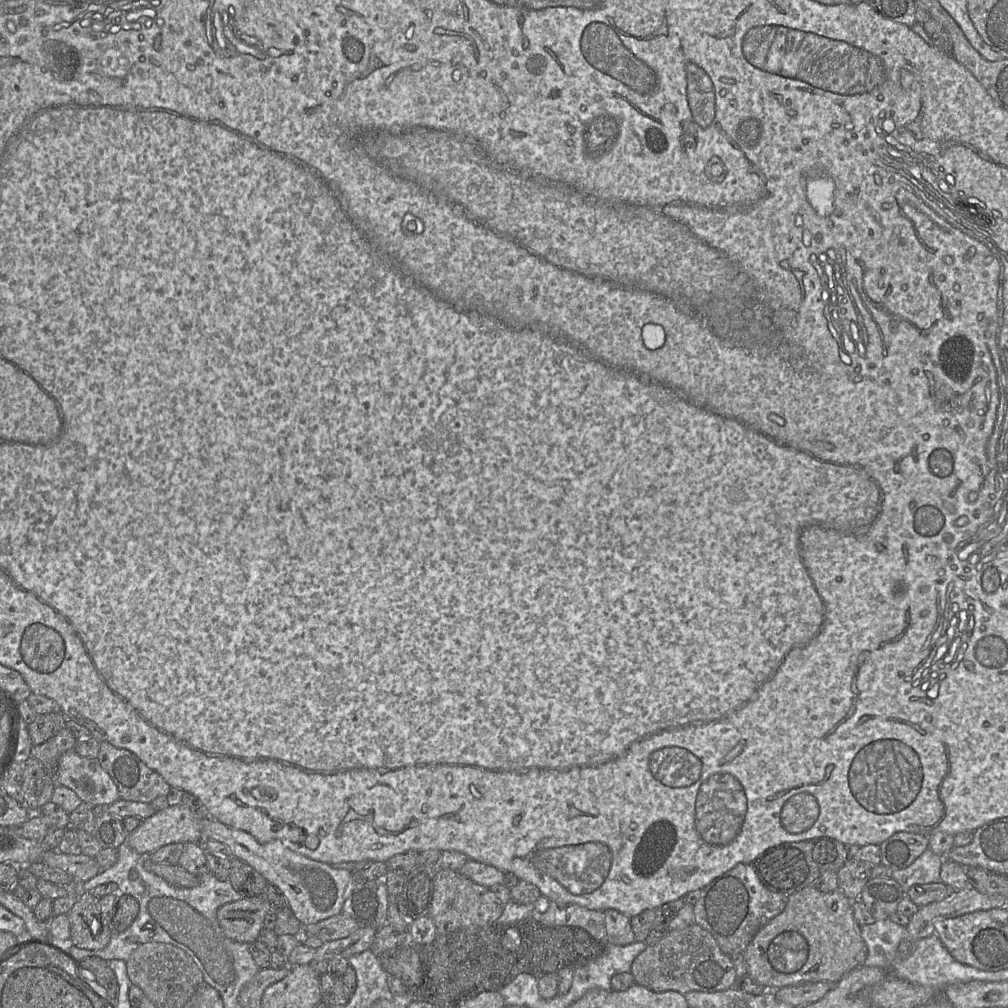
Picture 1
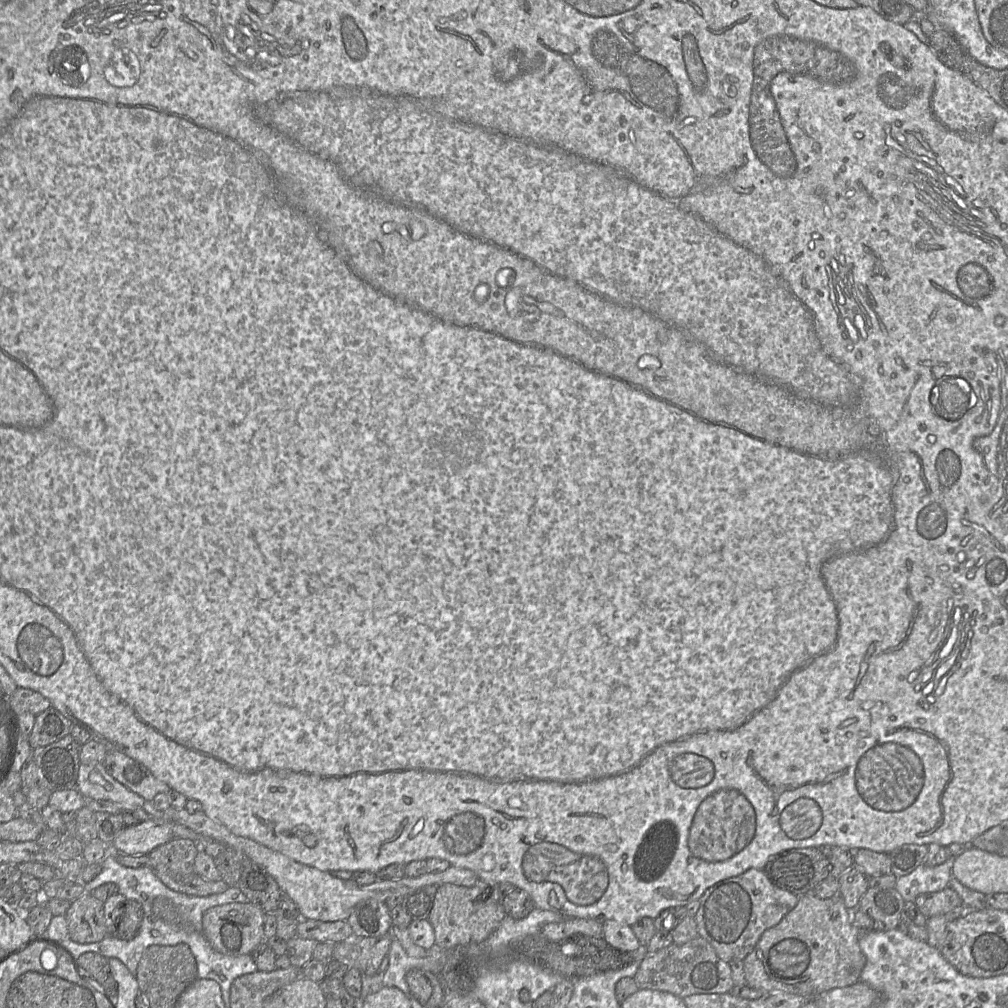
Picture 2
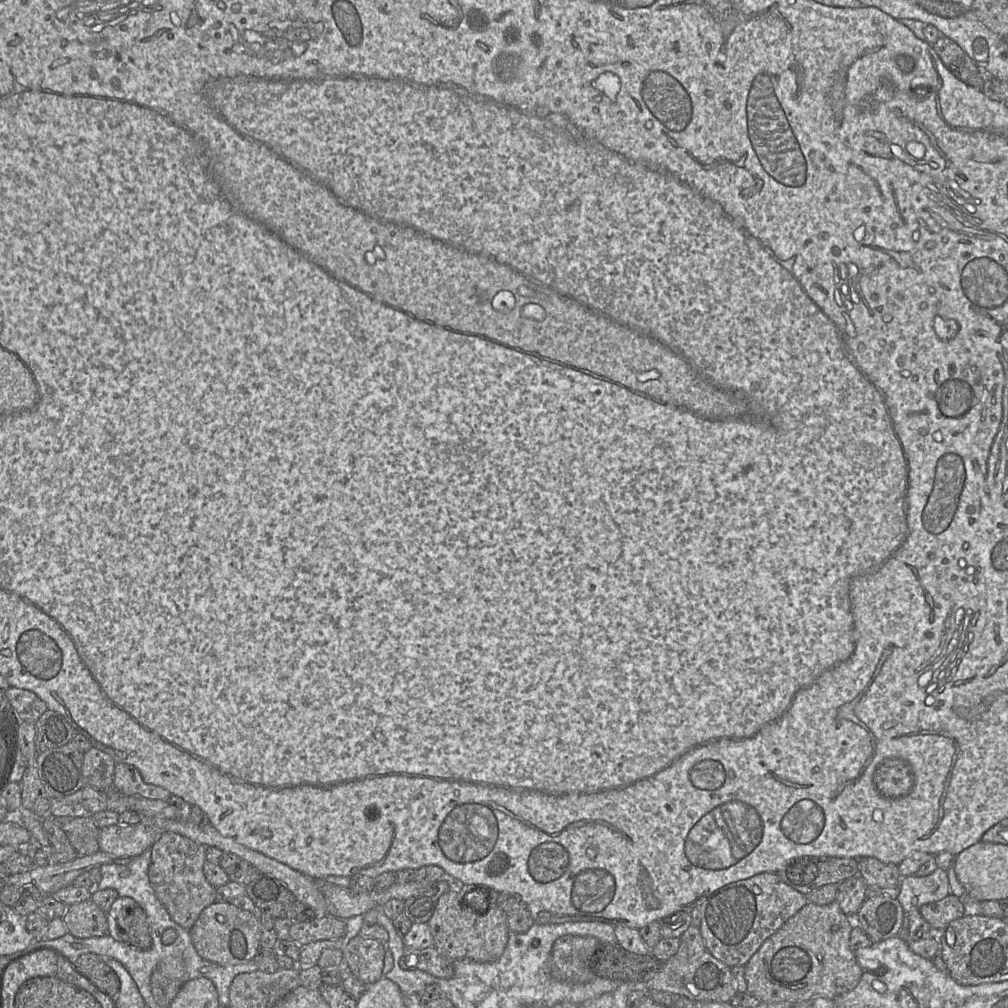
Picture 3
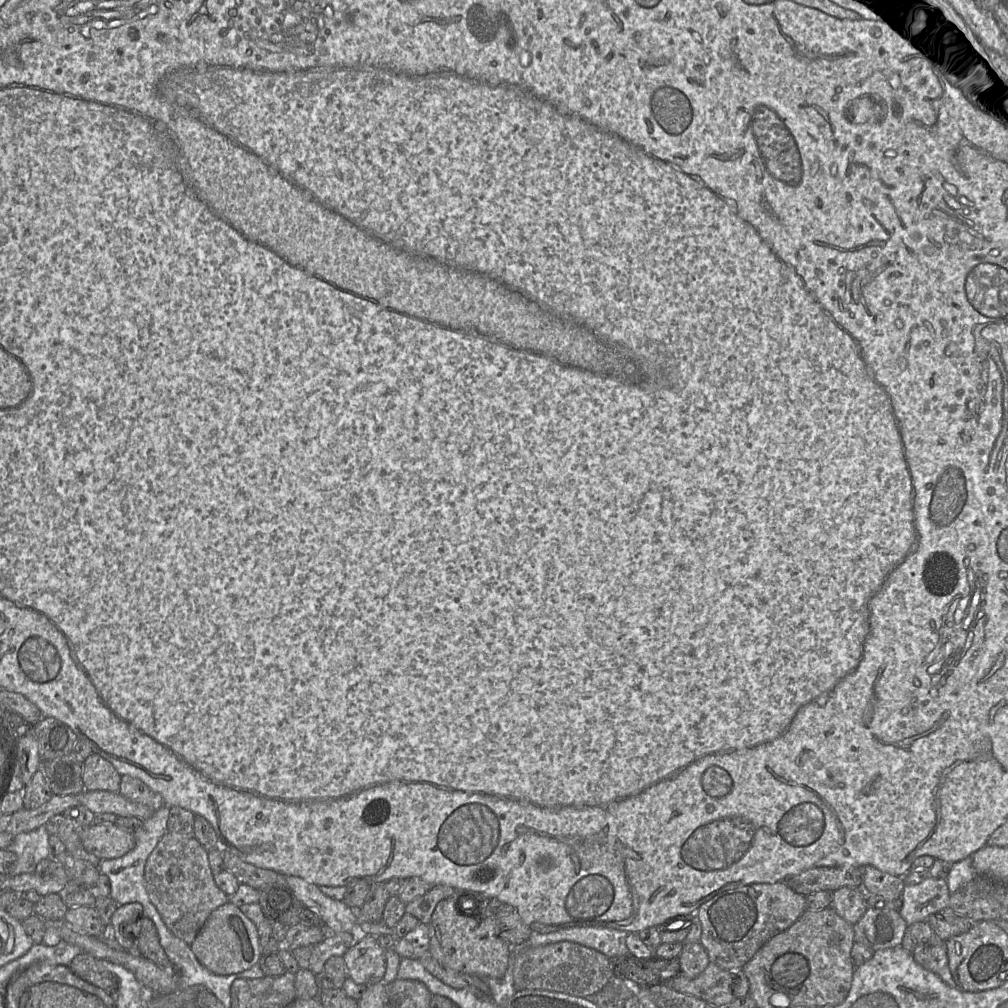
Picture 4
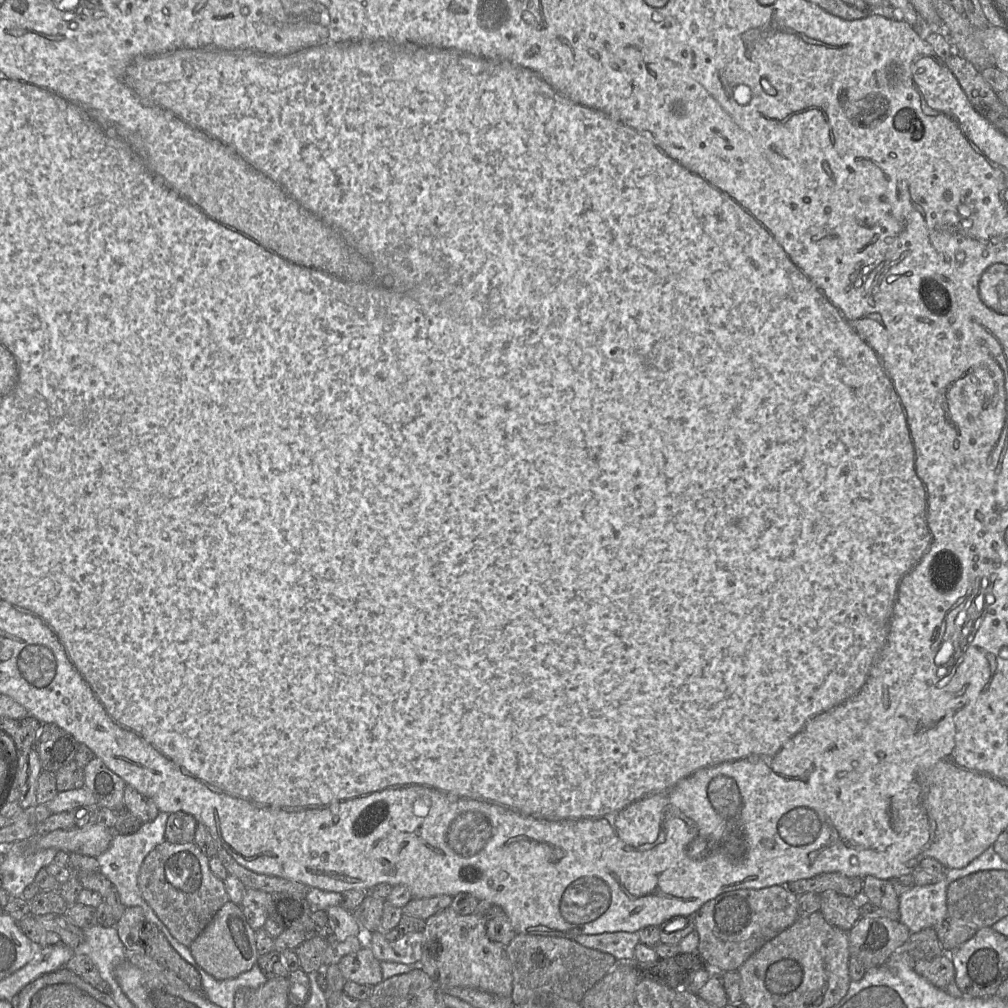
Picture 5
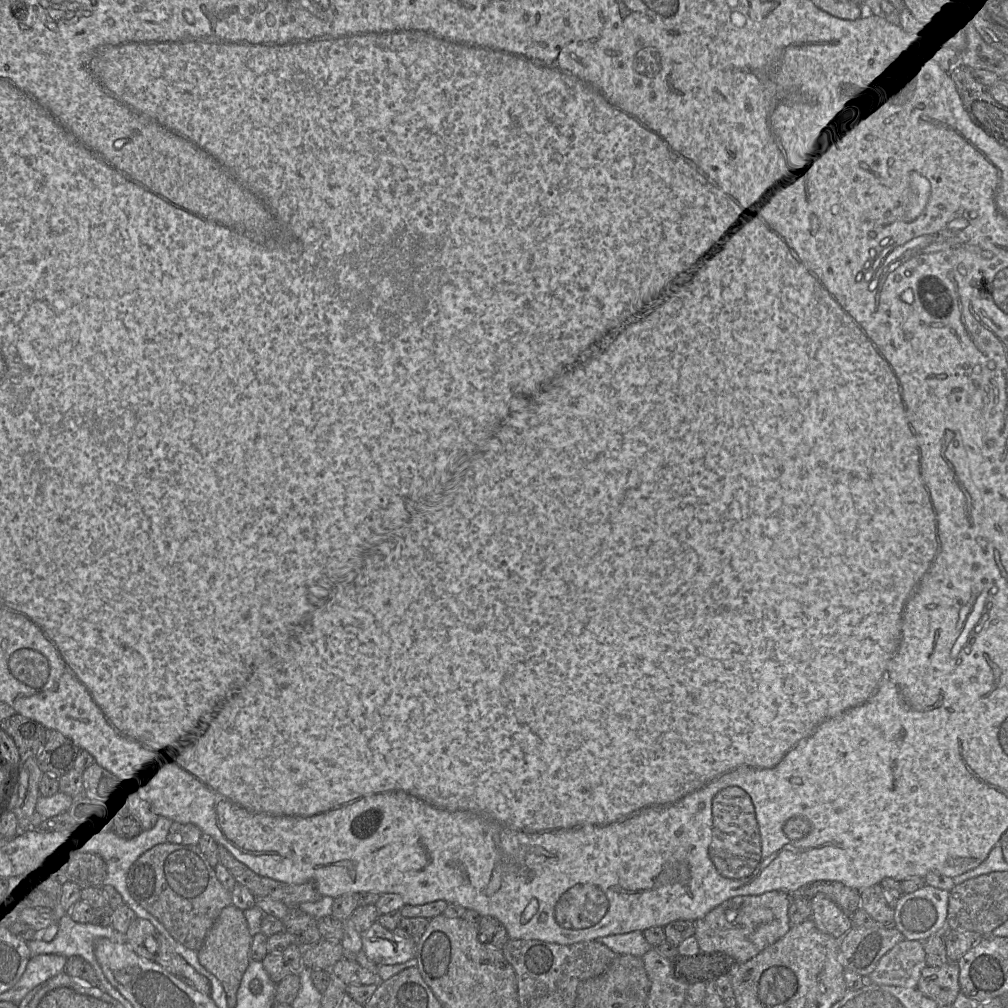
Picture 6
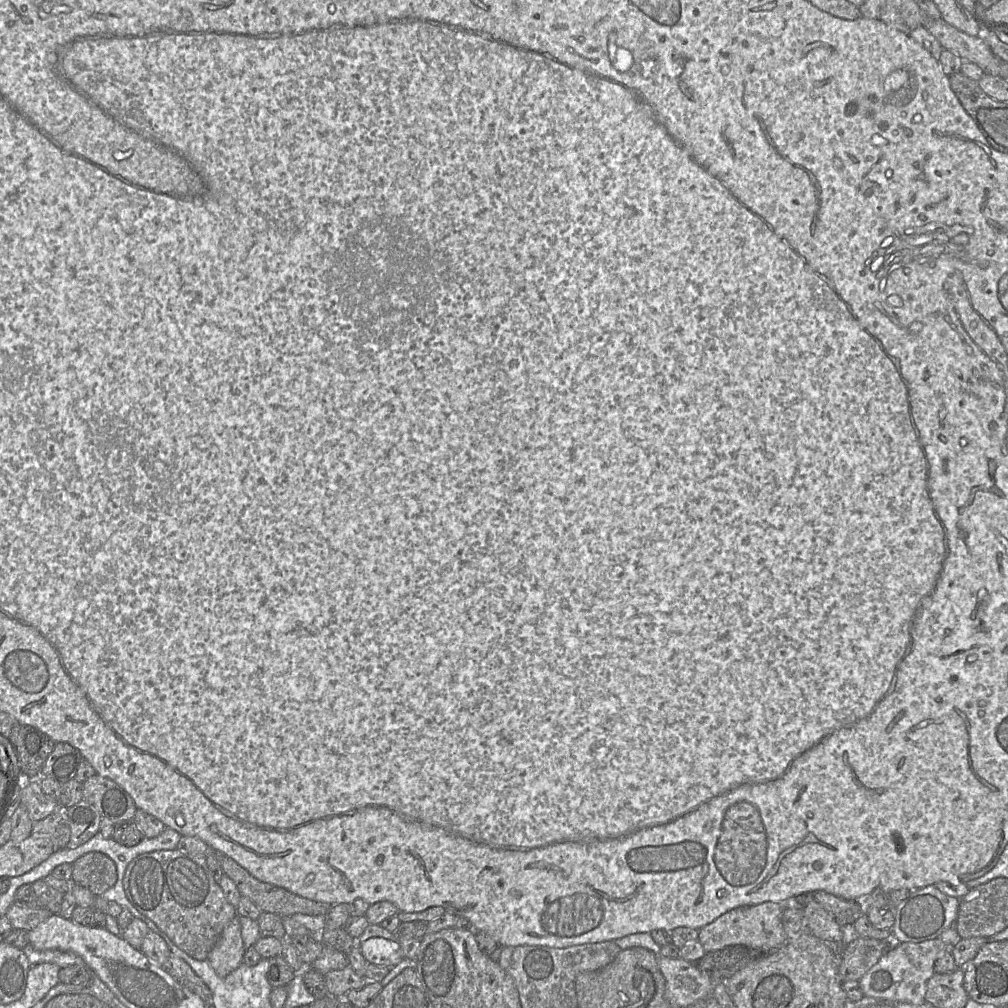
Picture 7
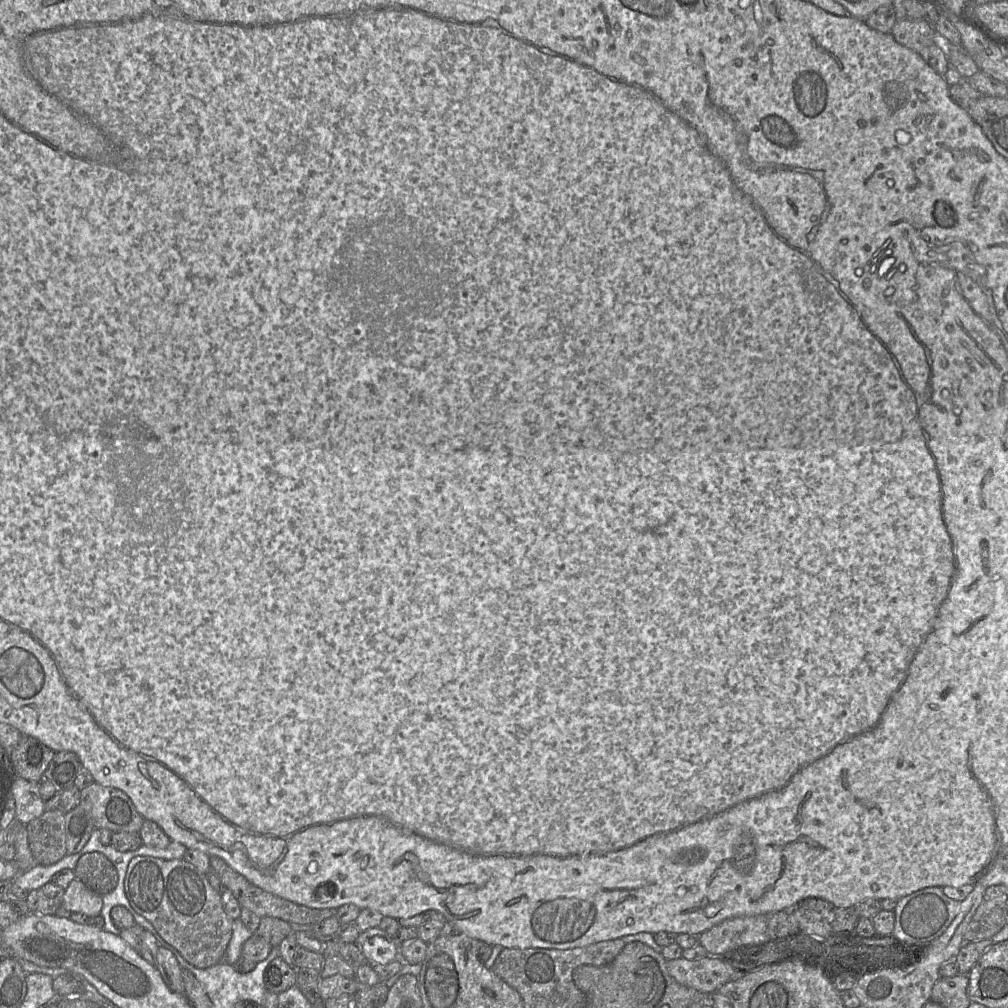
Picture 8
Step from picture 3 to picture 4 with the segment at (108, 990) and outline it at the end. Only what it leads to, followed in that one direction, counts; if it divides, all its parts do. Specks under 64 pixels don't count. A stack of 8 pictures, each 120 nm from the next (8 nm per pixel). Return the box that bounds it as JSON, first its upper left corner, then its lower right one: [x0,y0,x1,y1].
[69,953,118,995]

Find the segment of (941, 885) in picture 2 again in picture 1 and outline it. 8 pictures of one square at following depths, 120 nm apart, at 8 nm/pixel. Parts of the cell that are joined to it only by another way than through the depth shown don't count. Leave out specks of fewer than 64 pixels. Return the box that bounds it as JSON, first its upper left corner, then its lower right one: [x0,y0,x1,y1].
[892,848,944,894]

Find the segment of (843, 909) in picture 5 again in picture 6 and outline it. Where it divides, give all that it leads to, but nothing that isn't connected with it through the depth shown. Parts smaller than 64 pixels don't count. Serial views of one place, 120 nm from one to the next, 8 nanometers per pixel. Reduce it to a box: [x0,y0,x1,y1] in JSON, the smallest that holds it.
[811,894,851,939]

